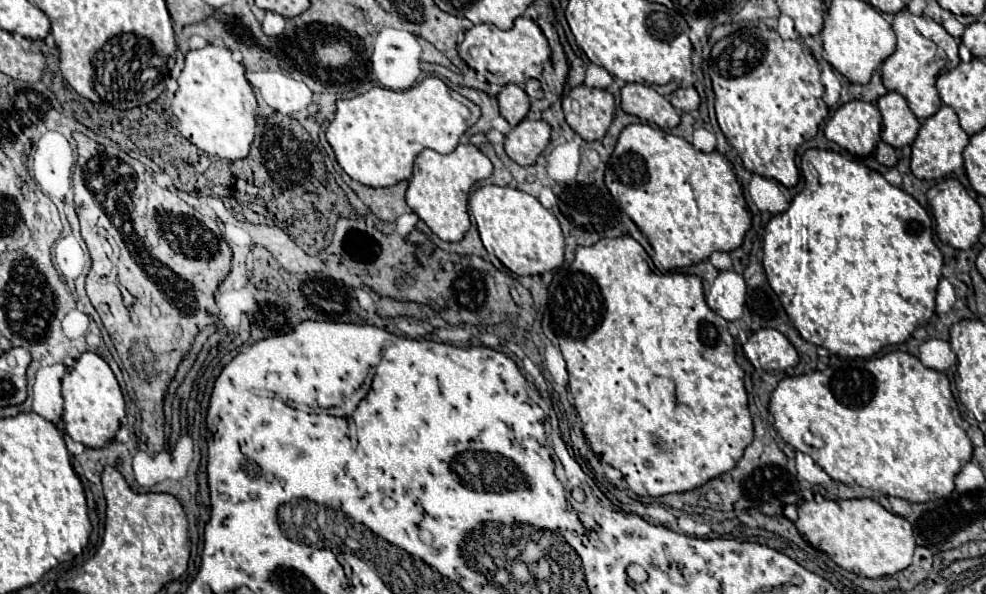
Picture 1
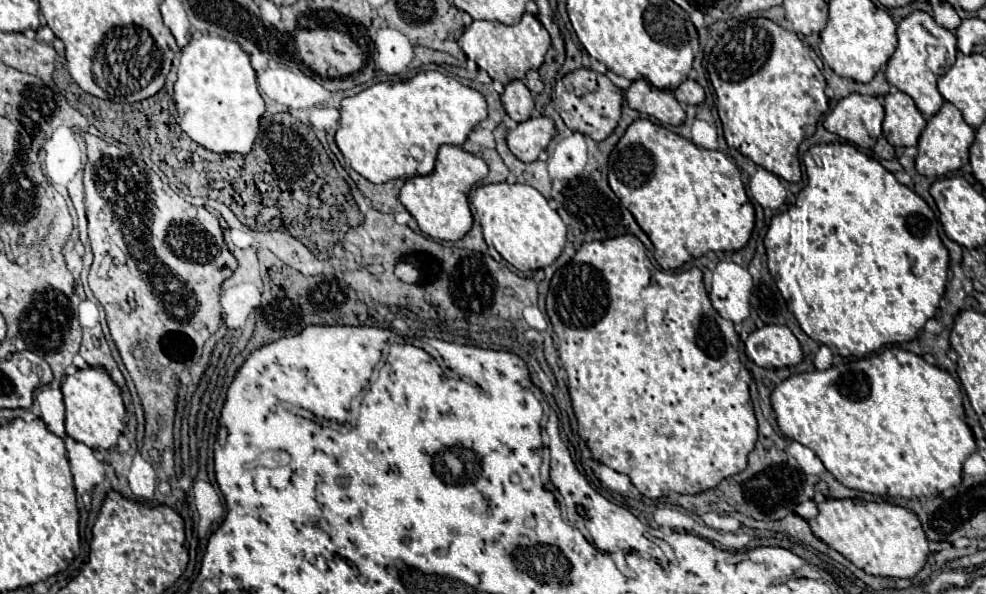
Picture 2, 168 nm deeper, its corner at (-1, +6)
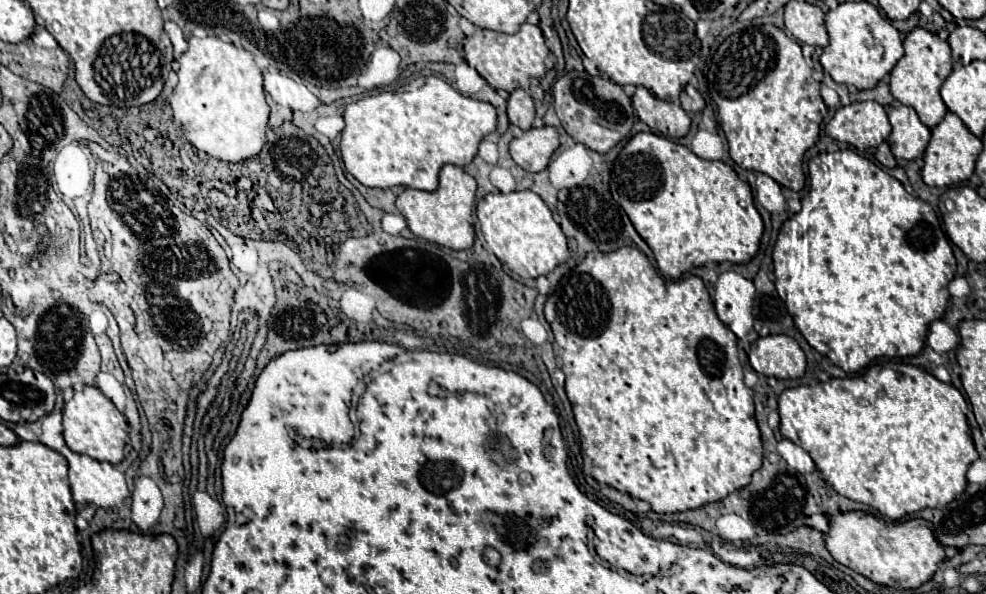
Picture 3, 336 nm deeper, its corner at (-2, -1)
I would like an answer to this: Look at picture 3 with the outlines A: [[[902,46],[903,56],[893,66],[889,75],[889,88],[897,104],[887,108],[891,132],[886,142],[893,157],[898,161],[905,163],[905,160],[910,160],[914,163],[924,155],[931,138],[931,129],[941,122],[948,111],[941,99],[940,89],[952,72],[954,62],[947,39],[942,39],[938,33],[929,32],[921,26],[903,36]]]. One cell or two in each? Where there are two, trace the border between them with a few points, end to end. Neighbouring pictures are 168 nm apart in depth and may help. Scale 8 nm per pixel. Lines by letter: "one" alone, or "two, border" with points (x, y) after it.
A: two, border (897, 103), (909, 105), (930, 129)

